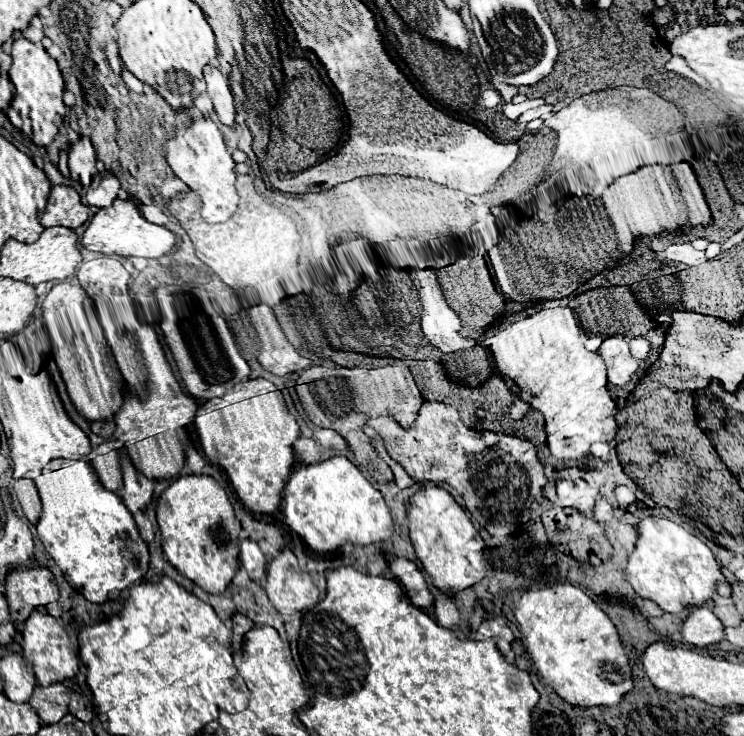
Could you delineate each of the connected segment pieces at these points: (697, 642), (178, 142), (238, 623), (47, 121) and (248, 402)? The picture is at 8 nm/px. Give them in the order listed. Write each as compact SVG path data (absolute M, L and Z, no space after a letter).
M696 606L682 624L682 636L688 644L704 648L724 640L724 626L706 606Z
M210 118L194 120L190 128L166 142L166 158L174 174L202 198L202 218L210 224L226 222L238 204L238 192L234 186L236 172L234 160L226 150L218 126Z
M234 614L234 618L232 618L232 630L234 630L234 634L242 634L244 636L252 626L254 624L252 624L250 618L246 618L244 614Z
M26 38L14 40L12 60L14 62L8 74L14 84L15 93L6 115L14 127L29 138L32 137L36 146L48 146L58 134L58 126L62 124L62 118L66 114L66 106L62 102L64 80L58 70L58 64L40 44L32 44Z
M264 378L240 382L222 398L202 404L194 424L206 458L226 470L242 504L258 514L276 512L294 464L292 444L300 436L300 428L288 412L280 390Z

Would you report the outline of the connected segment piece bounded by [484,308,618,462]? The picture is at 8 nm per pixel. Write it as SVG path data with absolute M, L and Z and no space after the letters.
M570 308L540 310L534 316L514 322L508 328L484 340L484 344L490 346L494 354L494 362L506 386L524 402L528 402L532 408L544 414L546 432L548 432L548 448L552 456L558 460L582 462L590 456L590 446L594 442L612 442L618 430L618 424L616 424L618 408L608 392L608 376L606 376L604 360L596 352L586 350L584 340L586 340L586 334L578 326L578 320Z

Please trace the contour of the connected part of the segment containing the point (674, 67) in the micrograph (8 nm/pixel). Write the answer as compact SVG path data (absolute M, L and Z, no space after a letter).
M670 58L668 60L668 64L666 64L666 68L670 70L670 72L676 72L676 74L682 74L682 76L690 76L692 72L690 72L690 68L688 68L688 64L682 60L682 58Z

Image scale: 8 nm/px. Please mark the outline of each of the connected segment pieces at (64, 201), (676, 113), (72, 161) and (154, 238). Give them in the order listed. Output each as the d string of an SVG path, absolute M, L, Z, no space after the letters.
M52 186L46 210L42 214L42 226L64 226L70 230L80 228L88 220L88 208L80 202L80 196L70 186Z
M608 88L600 92L586 94L582 98L572 100L566 108L556 112L548 124L558 134L558 144L548 172L544 174L546 182L570 182L570 194L586 196L586 194L602 194L610 182L616 178L638 170L644 164L670 164L678 162L674 152L670 150L690 150L688 134L684 132L684 116L682 112L668 100L660 98L656 92L648 88Z
M80 138L76 144L70 146L68 168L70 168L70 178L88 188L92 176L96 174L96 152L88 138Z
M116 198L110 208L102 208L94 214L90 226L82 236L82 246L100 252L106 256L142 256L142 258L160 258L168 254L176 244L176 236L164 228L148 222L134 200Z

